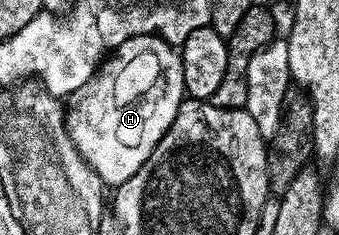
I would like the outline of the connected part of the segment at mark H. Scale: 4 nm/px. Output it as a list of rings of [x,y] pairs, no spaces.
[[[158,34],[138,35],[110,52],[95,68],[95,75],[85,81],[81,90],[70,96],[71,104],[68,102],[65,107],[67,131],[83,160],[99,174],[104,184],[118,185],[129,181],[129,177],[133,177],[133,173],[145,165],[149,153],[153,153],[169,125],[173,125],[184,98],[180,52],[159,38]]]

